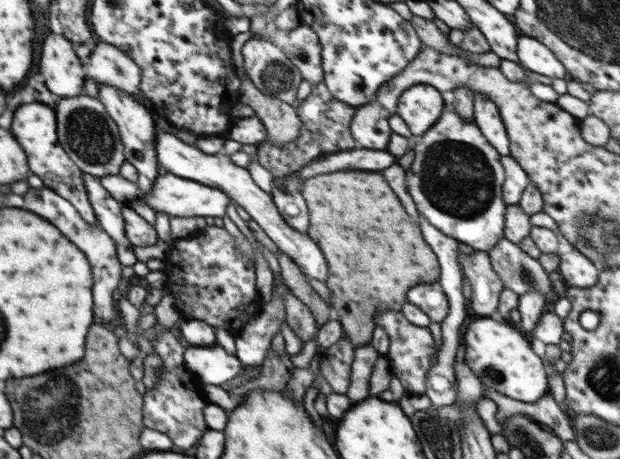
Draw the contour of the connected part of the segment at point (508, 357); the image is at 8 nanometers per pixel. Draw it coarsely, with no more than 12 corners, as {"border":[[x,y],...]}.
{"border":[[496,316],[465,329],[483,387],[535,403],[549,385],[530,340]]}

